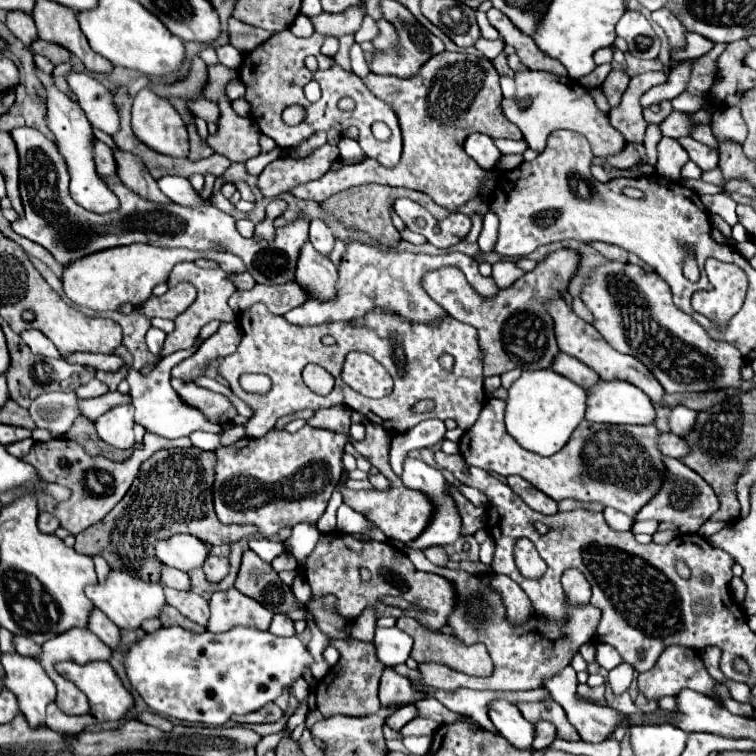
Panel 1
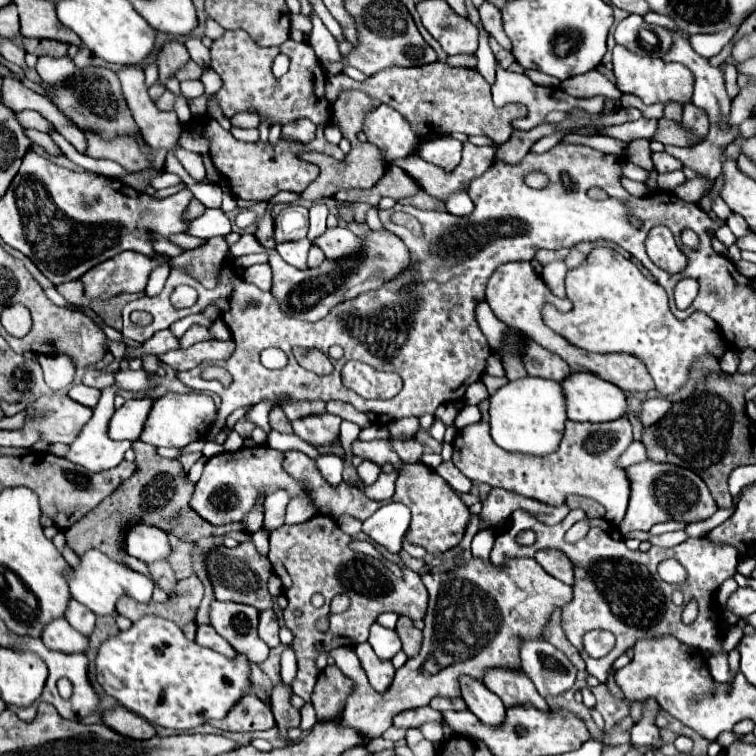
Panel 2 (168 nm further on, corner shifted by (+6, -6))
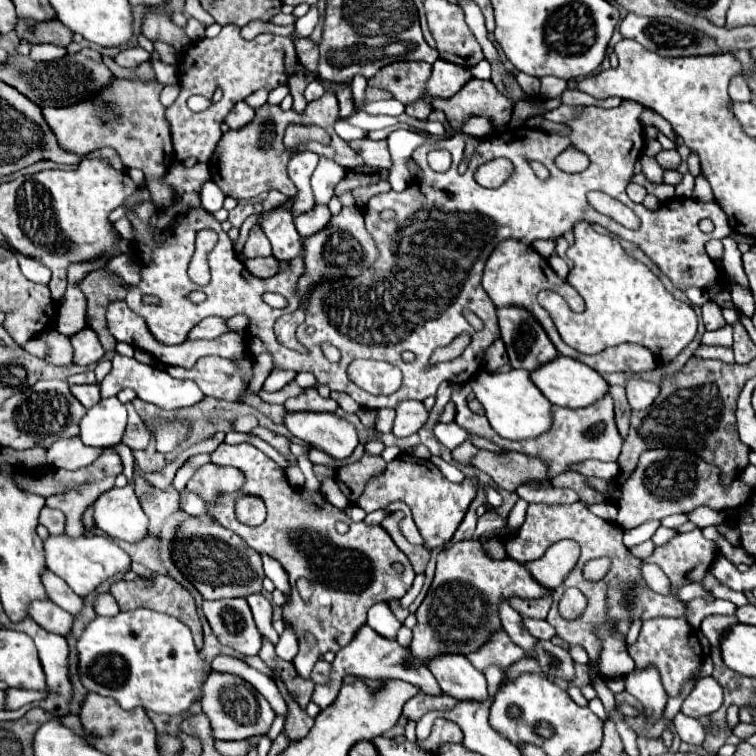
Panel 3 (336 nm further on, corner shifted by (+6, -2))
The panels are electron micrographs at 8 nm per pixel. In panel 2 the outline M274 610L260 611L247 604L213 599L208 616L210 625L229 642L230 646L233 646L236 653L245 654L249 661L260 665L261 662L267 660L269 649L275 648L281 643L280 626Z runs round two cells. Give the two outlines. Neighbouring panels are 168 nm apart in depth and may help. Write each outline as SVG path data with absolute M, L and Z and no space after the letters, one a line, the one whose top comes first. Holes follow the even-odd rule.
M213 599L208 611L210 625L215 628L218 634L223 636L230 646L233 646L236 653L247 655L249 661L258 665L267 660L270 649L258 633L259 614L260 610L254 606L216 599Z
M262 610L259 614L258 633L269 648L275 648L281 643L280 626L274 610Z

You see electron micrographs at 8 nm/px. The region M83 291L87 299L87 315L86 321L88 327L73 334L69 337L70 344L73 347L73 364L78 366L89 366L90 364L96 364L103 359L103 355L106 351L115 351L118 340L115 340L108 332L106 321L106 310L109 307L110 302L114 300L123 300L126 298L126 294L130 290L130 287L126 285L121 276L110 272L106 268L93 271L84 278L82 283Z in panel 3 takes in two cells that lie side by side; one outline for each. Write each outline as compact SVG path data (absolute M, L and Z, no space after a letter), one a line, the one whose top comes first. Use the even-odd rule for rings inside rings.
M106 268L95 270L87 275L81 287L87 299L88 327L98 334L105 351L115 351L118 340L108 332L106 310L110 302L125 299L130 287L121 276Z
M85 327L83 330L69 337L70 344L73 347L73 364L78 366L89 366L96 364L103 359L106 353L99 340L98 334L91 327Z

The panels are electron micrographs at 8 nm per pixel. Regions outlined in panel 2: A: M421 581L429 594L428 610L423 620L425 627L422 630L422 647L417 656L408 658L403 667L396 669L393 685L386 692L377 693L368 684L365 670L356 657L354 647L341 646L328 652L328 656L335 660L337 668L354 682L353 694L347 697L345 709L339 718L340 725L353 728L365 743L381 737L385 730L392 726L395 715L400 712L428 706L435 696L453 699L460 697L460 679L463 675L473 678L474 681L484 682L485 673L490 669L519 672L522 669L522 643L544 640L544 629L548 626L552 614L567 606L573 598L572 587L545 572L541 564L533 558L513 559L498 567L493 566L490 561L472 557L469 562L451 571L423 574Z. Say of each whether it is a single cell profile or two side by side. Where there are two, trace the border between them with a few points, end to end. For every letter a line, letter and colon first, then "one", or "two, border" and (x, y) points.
A: one

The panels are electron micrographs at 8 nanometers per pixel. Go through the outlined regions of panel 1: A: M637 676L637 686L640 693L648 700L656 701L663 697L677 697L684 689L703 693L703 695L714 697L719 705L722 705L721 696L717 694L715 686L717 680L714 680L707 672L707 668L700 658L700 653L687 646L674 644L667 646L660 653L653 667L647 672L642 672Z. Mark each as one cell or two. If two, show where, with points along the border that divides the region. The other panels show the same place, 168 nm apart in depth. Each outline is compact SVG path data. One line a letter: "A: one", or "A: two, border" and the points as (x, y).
A: one

